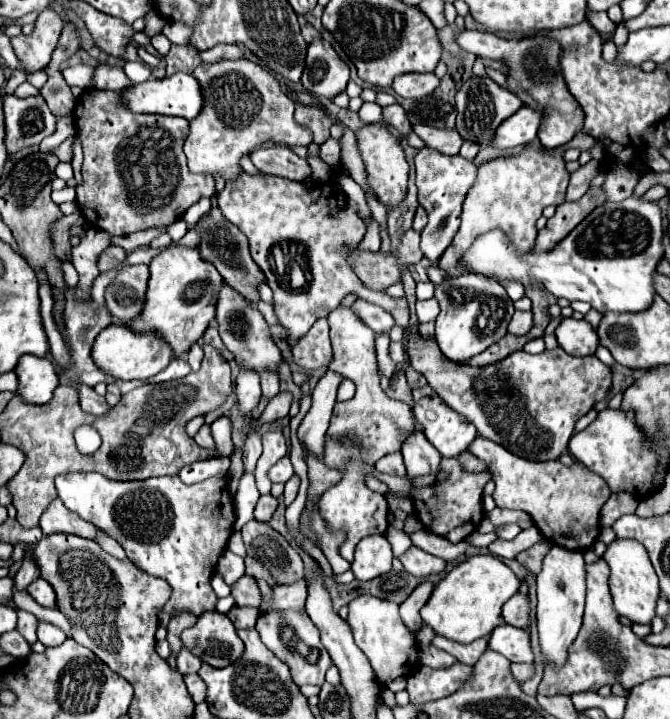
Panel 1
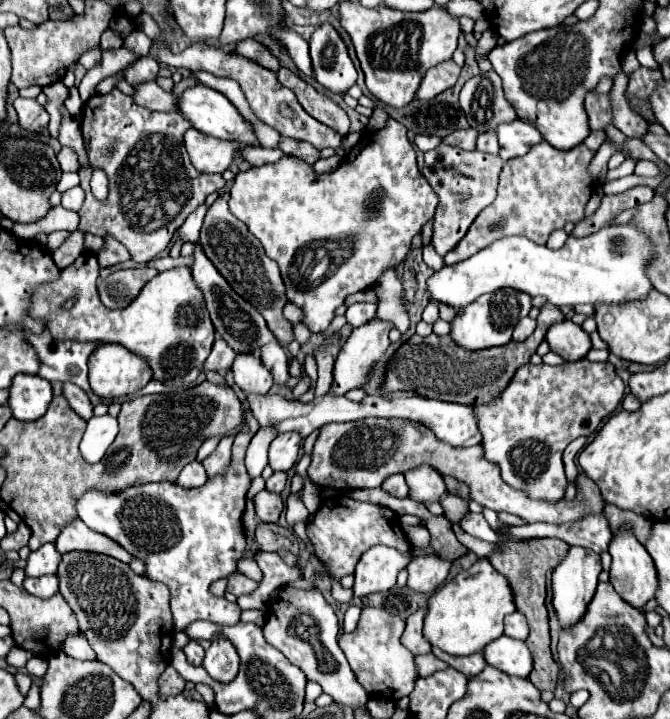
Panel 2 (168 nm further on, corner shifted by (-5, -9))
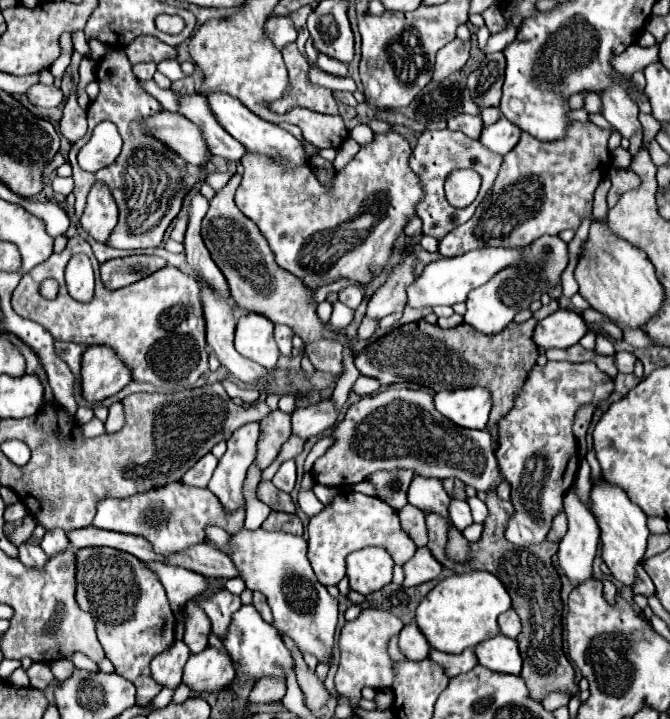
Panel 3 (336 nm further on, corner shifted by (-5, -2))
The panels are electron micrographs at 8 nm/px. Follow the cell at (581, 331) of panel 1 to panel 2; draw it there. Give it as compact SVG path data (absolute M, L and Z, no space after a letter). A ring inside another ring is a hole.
M570 319L552 325L546 333L546 341L550 349L564 357L566 361L578 361L586 357L586 353L592 349L590 335Z

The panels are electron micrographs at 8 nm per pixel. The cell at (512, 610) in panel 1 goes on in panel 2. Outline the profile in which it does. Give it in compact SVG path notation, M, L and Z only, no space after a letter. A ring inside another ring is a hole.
M514 611L504 619L504 635L512 637L512 639L520 639L520 641L524 641L528 637L526 617L520 611Z

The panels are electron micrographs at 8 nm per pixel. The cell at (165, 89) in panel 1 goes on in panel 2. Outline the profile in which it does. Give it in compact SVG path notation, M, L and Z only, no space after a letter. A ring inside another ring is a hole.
M194 85L182 93L178 107L180 107L180 113L192 123L192 127L196 127L206 135L226 139L226 141L240 141L242 145L260 145L252 125L238 113L238 109L220 91L214 91L206 85Z

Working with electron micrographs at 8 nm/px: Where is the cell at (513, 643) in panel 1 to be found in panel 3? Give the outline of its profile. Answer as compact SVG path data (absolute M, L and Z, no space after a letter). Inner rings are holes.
M504 634L480 642L474 652L478 656L478 664L484 664L494 672L518 674L522 670L522 656L518 652L518 644L514 638L508 638Z

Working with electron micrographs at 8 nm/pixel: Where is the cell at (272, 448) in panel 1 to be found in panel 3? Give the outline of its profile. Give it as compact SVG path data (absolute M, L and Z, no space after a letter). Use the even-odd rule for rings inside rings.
M330 398L320 404L312 404L306 408L296 408L292 412L292 434L308 440L310 436L318 436L324 430L330 430L338 420L338 412L334 410Z

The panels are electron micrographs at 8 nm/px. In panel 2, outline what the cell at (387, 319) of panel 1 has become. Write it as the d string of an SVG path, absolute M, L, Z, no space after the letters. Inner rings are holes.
M354 303L346 309L346 319L352 327L360 327L366 321L374 319L376 315L376 305L374 303Z

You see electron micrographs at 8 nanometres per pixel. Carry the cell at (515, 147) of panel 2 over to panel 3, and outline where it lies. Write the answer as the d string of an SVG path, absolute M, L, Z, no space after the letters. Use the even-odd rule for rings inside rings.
M502 116L496 124L482 130L480 142L486 148L490 148L492 152L504 156L516 146L516 142L520 140L520 134L522 134L522 130L516 124L512 124L508 118Z

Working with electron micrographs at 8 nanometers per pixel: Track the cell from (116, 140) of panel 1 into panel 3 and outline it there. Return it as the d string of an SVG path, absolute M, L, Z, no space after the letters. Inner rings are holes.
M110 50L106 56L100 58L96 64L96 80L100 84L100 94L96 96L94 102L88 106L88 132L84 138L72 144L68 162L74 168L74 182L76 188L76 212L74 218L80 222L80 216L84 212L84 204L88 198L88 192L92 190L92 184L102 182L108 184L116 204L118 204L118 224L114 232L108 238L108 246L112 248L124 248L124 250L144 250L144 248L156 248L162 244L164 232L170 226L170 222L178 216L182 202L186 194L196 188L200 182L200 166L192 166L184 162L182 156L176 156L166 144L160 144L148 130L146 130L146 120L158 112L162 112L162 106L156 98L146 94L140 88L140 82L132 74L132 66L128 64L128 58L124 56L122 50ZM102 120L114 122L118 128L124 128L124 146L120 156L106 168L98 172L84 172L78 162L76 154L78 150L90 140L92 128L98 126ZM124 168L126 168L126 178L124 178Z

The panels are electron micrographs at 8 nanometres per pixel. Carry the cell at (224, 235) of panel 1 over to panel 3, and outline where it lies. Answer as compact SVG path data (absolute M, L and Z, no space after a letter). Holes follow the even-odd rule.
M234 174L228 184L214 194L214 198L210 200L210 208L202 220L204 244L210 250L216 266L226 276L236 304L246 312L260 312L262 316L268 316L268 320L272 320L274 324L290 326L294 334L304 340L304 344L310 344L320 338L334 338L346 348L352 348L352 342L346 336L326 330L326 326L318 320L316 310L310 306L312 290L306 288L302 280L298 280L276 264L274 252L270 250L258 226L238 210L238 206L234 204L234 192L238 184L240 174Z

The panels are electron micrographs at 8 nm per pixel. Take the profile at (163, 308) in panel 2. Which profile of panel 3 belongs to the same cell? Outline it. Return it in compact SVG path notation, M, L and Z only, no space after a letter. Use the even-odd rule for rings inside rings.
M74 236L68 240L68 246L64 252L52 254L46 262L38 264L36 268L32 268L32 272L26 272L22 276L18 288L14 290L14 296L12 296L12 308L22 318L28 318L32 322L42 324L54 336L54 340L68 340L68 342L88 344L88 346L108 344L122 358L122 362L132 370L132 380L152 382L154 386L162 386L170 392L176 392L176 390L192 388L194 382L204 372L208 372L208 352L206 352L206 340L204 340L204 314L200 308L200 284L194 276L184 274L182 270L178 270L174 266L164 266L158 272L154 272L152 276L146 276L144 280L130 284L126 288L106 290L98 280L98 262L92 254L90 244L82 236ZM76 254L90 256L92 266L94 266L94 274L96 274L94 298L86 304L74 300L64 286L64 266ZM44 278L54 278L60 284L60 292L58 292L56 300L46 300L38 294L38 284Z

